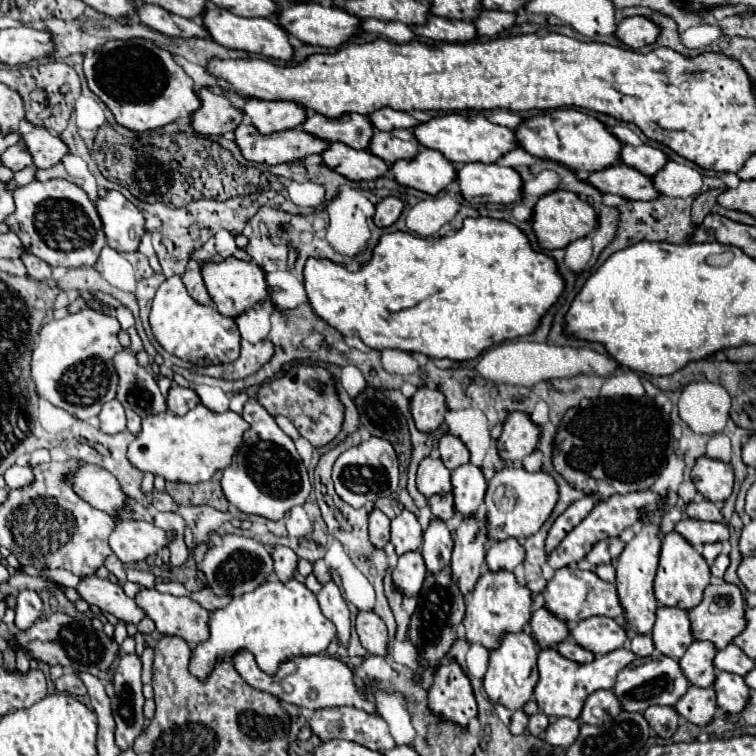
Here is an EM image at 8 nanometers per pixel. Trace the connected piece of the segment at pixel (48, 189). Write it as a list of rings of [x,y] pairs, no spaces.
[[[50,179],[46,183],[32,181],[14,189],[14,201],[16,211],[8,215],[4,223],[20,237],[26,251],[52,267],[80,267],[96,263],[106,243],[106,235],[94,201],[82,187],[66,179]]]

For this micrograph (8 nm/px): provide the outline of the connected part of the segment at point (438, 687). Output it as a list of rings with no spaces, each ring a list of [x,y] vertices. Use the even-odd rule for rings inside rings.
[[[448,659],[448,663],[442,663],[436,669],[428,691],[428,703],[432,711],[460,725],[468,725],[468,721],[476,717],[478,705],[470,679],[456,659]]]

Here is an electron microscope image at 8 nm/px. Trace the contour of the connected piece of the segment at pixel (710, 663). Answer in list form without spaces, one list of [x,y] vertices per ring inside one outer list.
[[[694,641],[684,657],[680,659],[680,667],[684,669],[684,675],[692,685],[698,687],[712,687],[716,681],[716,645],[712,641]]]

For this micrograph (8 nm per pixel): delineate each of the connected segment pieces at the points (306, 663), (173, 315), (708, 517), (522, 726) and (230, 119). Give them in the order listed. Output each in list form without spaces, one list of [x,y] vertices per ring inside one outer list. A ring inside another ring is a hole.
[[[238,651],[232,657],[232,663],[236,671],[242,675],[242,679],[252,685],[254,689],[266,691],[280,701],[292,703],[296,707],[306,707],[306,709],[324,709],[324,707],[340,707],[340,705],[352,705],[360,707],[372,715],[376,715],[376,689],[362,679],[358,683],[354,671],[340,659],[332,655],[300,655],[300,657],[290,657],[280,663],[276,675],[264,673],[258,665],[256,659],[250,651]]]
[[[172,275],[166,279],[152,301],[150,325],[158,343],[172,355],[200,365],[232,363],[240,355],[240,331],[234,319],[222,317],[212,305],[202,305],[190,297],[182,277]]]
[[[702,499],[702,501],[692,501],[688,503],[686,507],[686,515],[688,517],[694,517],[694,519],[700,519],[700,521],[720,521],[718,517],[722,517],[720,509],[716,507],[716,503],[708,501],[708,499]]]
[[[522,709],[514,711],[512,723],[510,723],[510,731],[512,731],[514,735],[520,735],[520,733],[526,731],[526,725],[528,725],[528,715],[526,715]]]
[[[198,89],[202,107],[192,115],[194,131],[200,135],[224,135],[236,131],[242,123],[244,111],[234,107],[226,95],[212,89]]]

